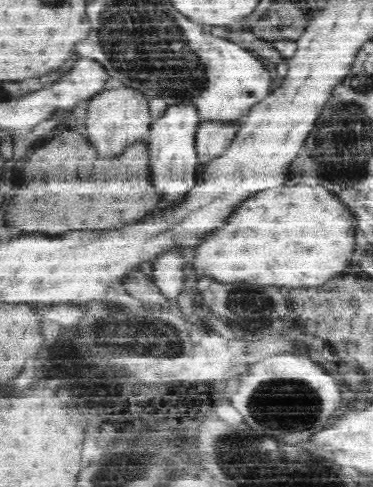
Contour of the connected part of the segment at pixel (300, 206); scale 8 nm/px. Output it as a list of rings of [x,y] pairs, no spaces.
[[[281,185],[277,189],[266,189],[264,192],[257,192],[255,195],[249,198],[249,201],[245,205],[239,205],[237,213],[233,213],[231,221],[217,229],[217,233],[210,233],[199,244],[195,252],[193,252],[195,267],[199,273],[207,273],[223,283],[229,283],[229,281],[239,281],[239,279],[245,279],[245,281],[251,281],[251,283],[265,283],[265,285],[291,285],[291,287],[315,287],[315,285],[323,285],[325,281],[329,281],[331,277],[337,277],[339,273],[343,273],[347,269],[347,263],[351,263],[351,257],[355,255],[357,251],[357,219],[355,215],[351,213],[349,205],[344,201],[341,201],[340,197],[337,197],[333,191],[327,189],[327,185]]]

